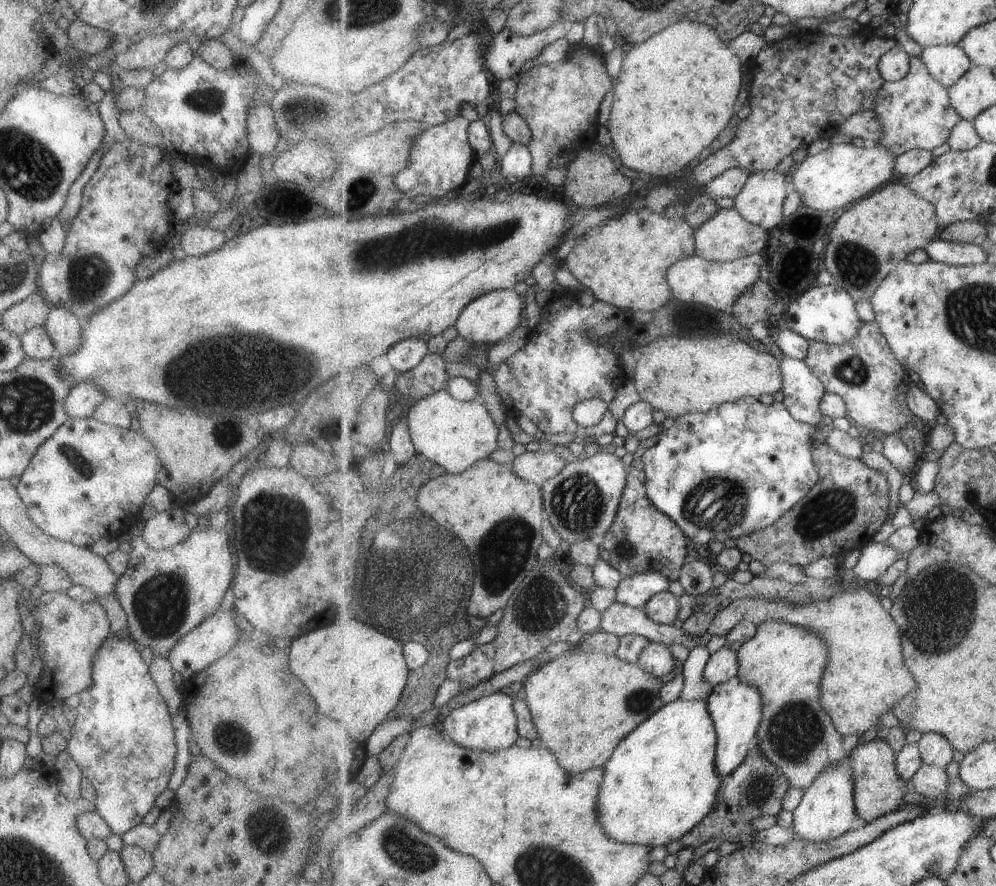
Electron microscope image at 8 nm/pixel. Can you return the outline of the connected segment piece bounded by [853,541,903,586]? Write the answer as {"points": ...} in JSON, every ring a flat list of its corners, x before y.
{"points":[[871,542,861,551,860,559,853,568,856,577,869,586,875,586,880,577,898,562,903,554,884,542]]}

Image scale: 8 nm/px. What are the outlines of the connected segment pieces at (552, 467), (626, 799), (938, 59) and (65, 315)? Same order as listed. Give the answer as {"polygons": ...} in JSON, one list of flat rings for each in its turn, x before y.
{"polygons":[[[543,446,537,451,525,451,514,458,513,469,519,478,543,488,548,480,557,476,569,464,567,458,560,455,559,448,548,446]],[[677,698,669,704,664,704,654,715,642,722,633,732,630,732,625,739,615,748,614,755,611,756,609,762,604,767,605,778,603,779,601,794,599,795,599,806,597,806,599,814,599,822,603,824,603,828,607,836,611,836,613,840,623,842,623,844,645,844,651,848,667,845,683,838,687,833,691,832,699,823,703,823,705,818,710,817,718,804,719,789,722,787,724,777,718,772,717,751,718,751,718,732,715,722,711,716,708,701,695,700,686,701]],[[958,45,925,47,920,56,933,77,948,88,974,67,971,58]],[[63,305,50,306,43,327,53,342,56,356,59,358,69,356,79,348,81,325,82,322,78,321,67,308,63,308]]]}

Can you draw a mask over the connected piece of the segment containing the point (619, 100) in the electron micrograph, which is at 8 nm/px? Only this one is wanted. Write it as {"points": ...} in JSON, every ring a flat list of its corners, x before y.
{"points":[[679,22,679,24,672,24,670,27,657,32,657,34,654,34,649,40,643,42,643,44,634,45,623,56,622,65,618,77,615,80,616,85,614,87,612,110,607,125,622,167,643,172,649,180,662,181,667,176,671,176,671,174,680,175,684,173,685,166,689,166,703,150,717,140,717,137,727,128,727,125,734,123,736,120,735,104,739,100,739,94,741,94,741,86,743,86,745,76,743,74,743,64,741,64,739,56,728,45,726,39,722,38,720,33,717,33,708,24,701,22]]}

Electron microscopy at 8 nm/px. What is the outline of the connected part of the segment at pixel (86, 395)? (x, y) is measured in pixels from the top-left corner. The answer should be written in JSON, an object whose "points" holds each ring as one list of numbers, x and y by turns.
{"points":[[83,381,74,385,65,398,65,414,68,418,89,418,92,410,105,399,101,388,93,382]]}

